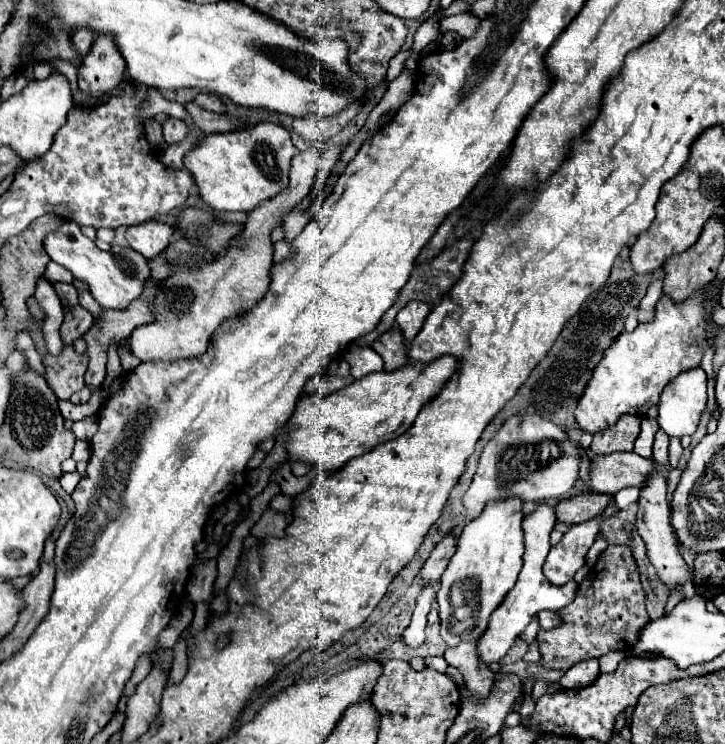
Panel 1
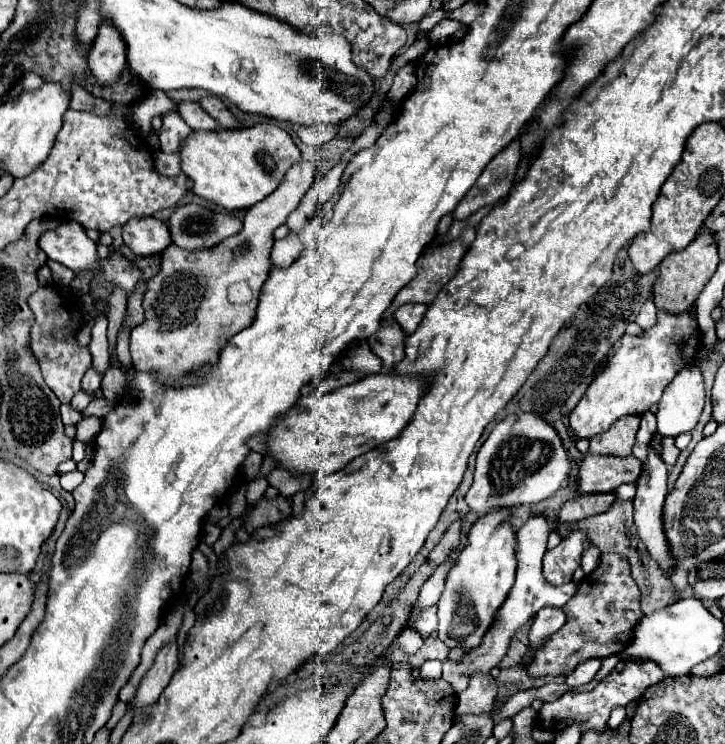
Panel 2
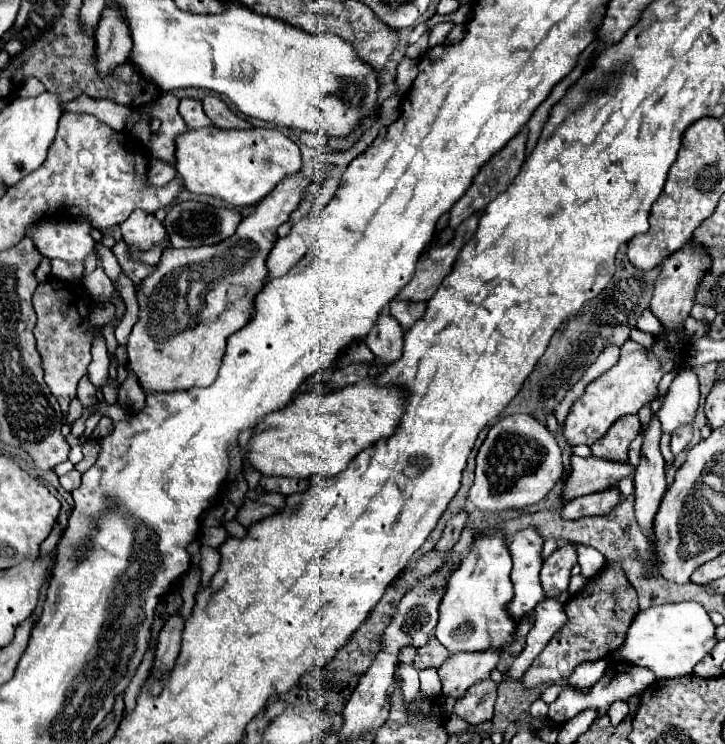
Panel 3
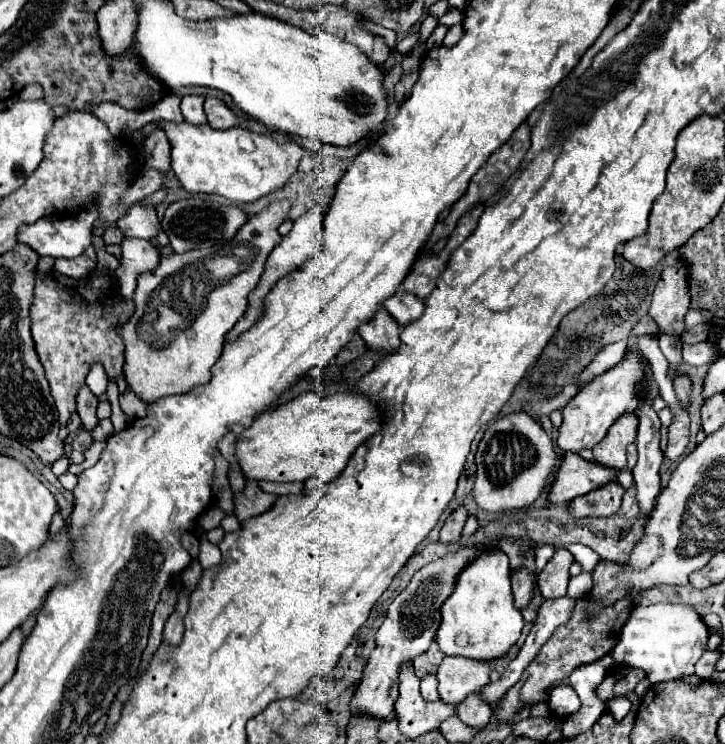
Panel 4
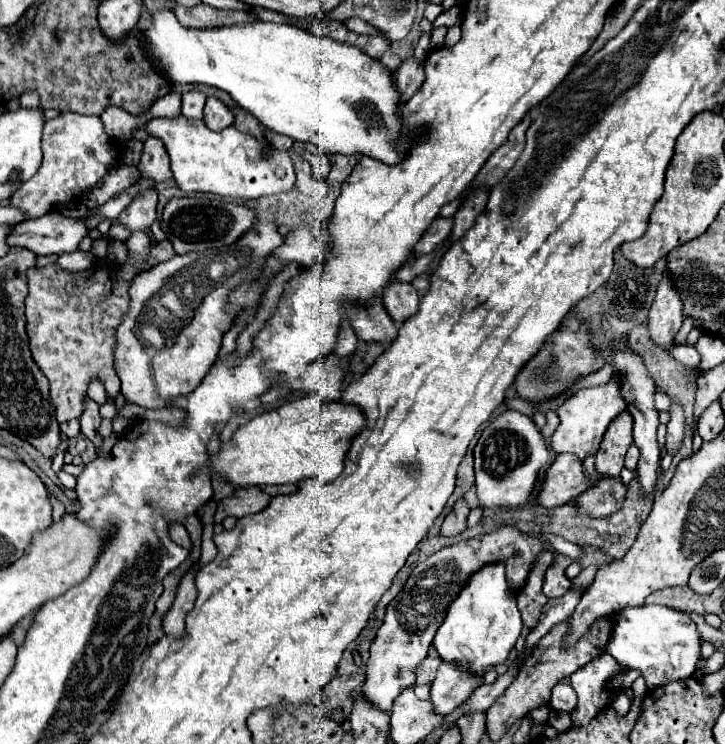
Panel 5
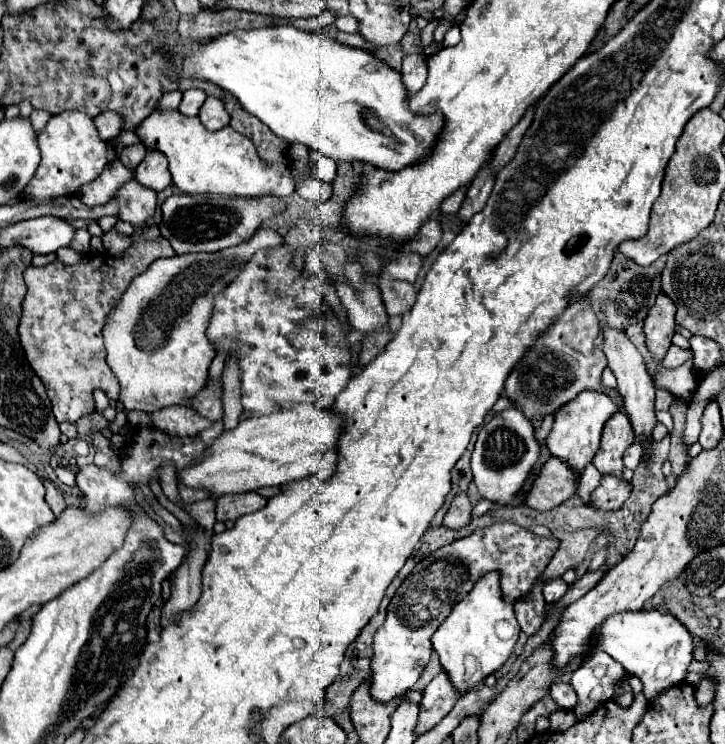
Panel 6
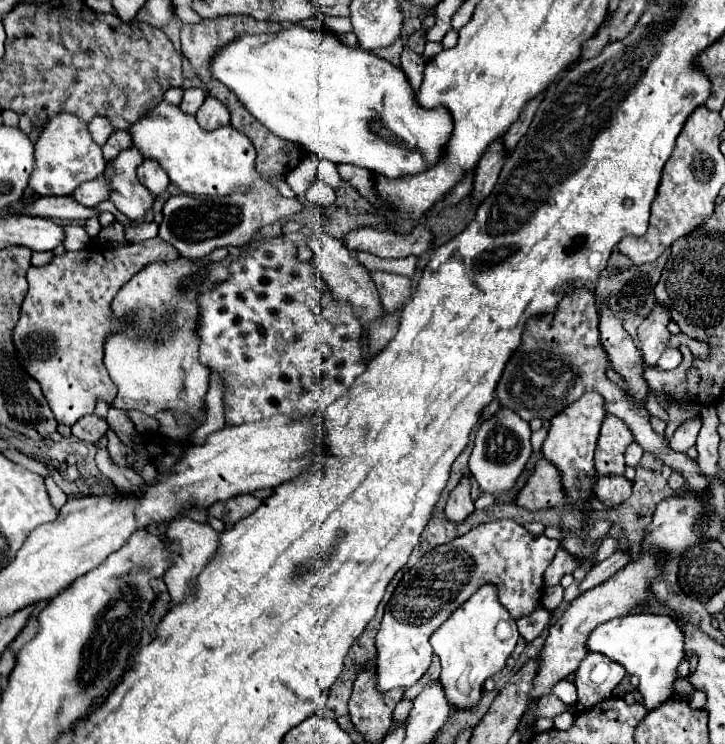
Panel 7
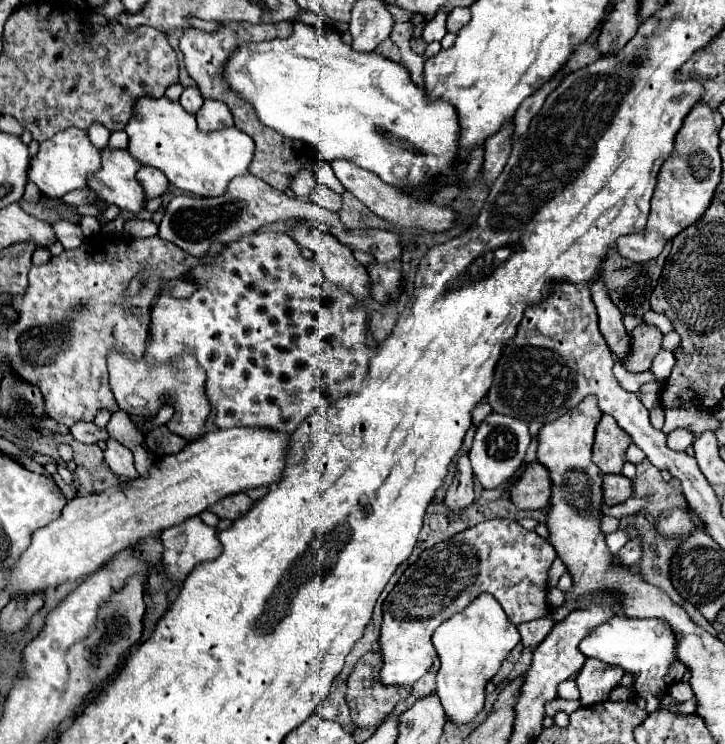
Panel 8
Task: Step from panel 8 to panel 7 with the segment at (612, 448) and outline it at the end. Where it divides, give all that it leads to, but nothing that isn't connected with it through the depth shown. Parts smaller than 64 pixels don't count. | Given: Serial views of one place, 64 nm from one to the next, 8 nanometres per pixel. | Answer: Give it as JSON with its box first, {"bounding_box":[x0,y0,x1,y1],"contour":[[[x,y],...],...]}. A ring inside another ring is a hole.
{"bounding_box":[594,414,634,474],"contour":[[[608,414],[604,418],[602,430],[600,430],[600,438],[598,438],[598,448],[594,454],[594,468],[598,474],[624,474],[624,450],[626,446],[634,442],[632,432],[628,430],[628,426]]]}

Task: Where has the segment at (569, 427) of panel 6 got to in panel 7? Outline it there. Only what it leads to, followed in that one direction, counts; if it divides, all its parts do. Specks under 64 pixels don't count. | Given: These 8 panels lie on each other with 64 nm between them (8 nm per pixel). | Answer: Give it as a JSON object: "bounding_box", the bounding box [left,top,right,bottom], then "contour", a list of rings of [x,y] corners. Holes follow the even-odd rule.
{"bounding_box":[542,392,606,510],"contour":[[[584,392],[582,398],[578,398],[570,406],[566,406],[560,414],[556,414],[550,420],[548,436],[542,446],[544,458],[550,460],[552,464],[556,464],[558,470],[562,472],[562,484],[564,484],[566,498],[570,502],[574,502],[572,508],[576,508],[576,510],[588,510],[588,508],[582,508],[582,502],[588,498],[588,492],[592,486],[592,480],[590,480],[590,476],[594,474],[592,458],[594,458],[594,450],[598,444],[598,434],[600,434],[604,416],[606,416],[604,398],[596,392]]]}

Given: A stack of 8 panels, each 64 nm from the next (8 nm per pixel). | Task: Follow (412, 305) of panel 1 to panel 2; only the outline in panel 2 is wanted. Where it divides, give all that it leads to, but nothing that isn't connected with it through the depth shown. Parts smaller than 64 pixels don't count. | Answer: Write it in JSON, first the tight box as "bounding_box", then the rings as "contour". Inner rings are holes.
{"bounding_box":[394,304,428,336],"contour":[[[404,304],[398,308],[394,318],[402,326],[406,336],[410,336],[418,328],[418,324],[422,322],[426,310],[428,310],[428,306],[424,306],[424,304]]]}

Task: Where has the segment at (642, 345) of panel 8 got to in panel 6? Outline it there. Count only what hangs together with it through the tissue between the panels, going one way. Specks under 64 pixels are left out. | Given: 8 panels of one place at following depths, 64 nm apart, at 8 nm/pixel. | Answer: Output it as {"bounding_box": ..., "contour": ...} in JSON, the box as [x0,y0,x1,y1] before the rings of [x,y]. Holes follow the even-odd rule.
{"bounding_box":[644,292,676,360],"contour":[[[660,292],[644,320],[646,344],[654,354],[654,358],[660,360],[666,356],[666,350],[672,344],[674,332],[676,332],[676,304],[670,296]]]}

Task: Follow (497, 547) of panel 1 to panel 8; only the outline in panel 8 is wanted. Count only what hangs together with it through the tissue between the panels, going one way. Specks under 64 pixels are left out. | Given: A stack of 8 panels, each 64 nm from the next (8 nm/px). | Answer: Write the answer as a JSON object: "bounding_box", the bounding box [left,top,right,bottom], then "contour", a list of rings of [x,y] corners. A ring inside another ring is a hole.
{"bounding_box":[432,592,520,724],"contour":[[[484,592],[474,598],[468,608],[442,622],[434,636],[432,644],[440,658],[440,670],[436,676],[436,694],[446,710],[446,716],[456,724],[470,722],[484,708],[484,686],[500,670],[502,662],[510,650],[520,642],[516,626],[506,618],[498,600]]]}

